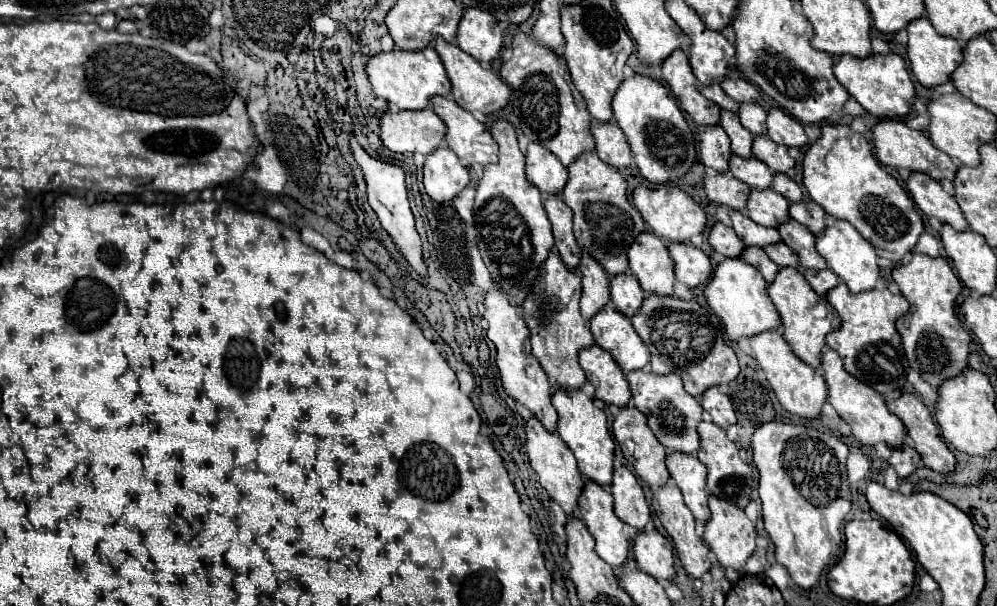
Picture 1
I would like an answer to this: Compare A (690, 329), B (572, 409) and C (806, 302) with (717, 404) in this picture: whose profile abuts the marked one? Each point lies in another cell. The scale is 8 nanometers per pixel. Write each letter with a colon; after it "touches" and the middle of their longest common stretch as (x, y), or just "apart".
A: touches (708, 388)
B: apart
C: apart

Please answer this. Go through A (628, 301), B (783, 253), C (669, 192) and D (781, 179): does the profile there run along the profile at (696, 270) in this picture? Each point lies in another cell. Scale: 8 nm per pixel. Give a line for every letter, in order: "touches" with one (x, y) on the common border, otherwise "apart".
A: apart
B: apart
C: touches (678, 241)
D: apart

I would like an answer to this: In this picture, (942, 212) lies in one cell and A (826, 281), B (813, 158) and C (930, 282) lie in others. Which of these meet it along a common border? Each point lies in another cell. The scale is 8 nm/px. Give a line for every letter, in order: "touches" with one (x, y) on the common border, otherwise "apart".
A: apart
B: touches (913, 201)
C: apart

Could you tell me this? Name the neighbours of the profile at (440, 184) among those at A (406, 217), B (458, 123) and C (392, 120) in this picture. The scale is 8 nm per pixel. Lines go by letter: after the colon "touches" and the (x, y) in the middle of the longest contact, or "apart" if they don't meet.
A: apart
B: touches (456, 155)
C: touches (434, 149)

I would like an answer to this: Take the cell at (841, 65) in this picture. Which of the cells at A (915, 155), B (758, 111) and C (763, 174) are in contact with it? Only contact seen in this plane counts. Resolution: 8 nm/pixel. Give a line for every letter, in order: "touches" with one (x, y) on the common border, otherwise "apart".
A: touches (892, 118)
B: apart
C: apart

